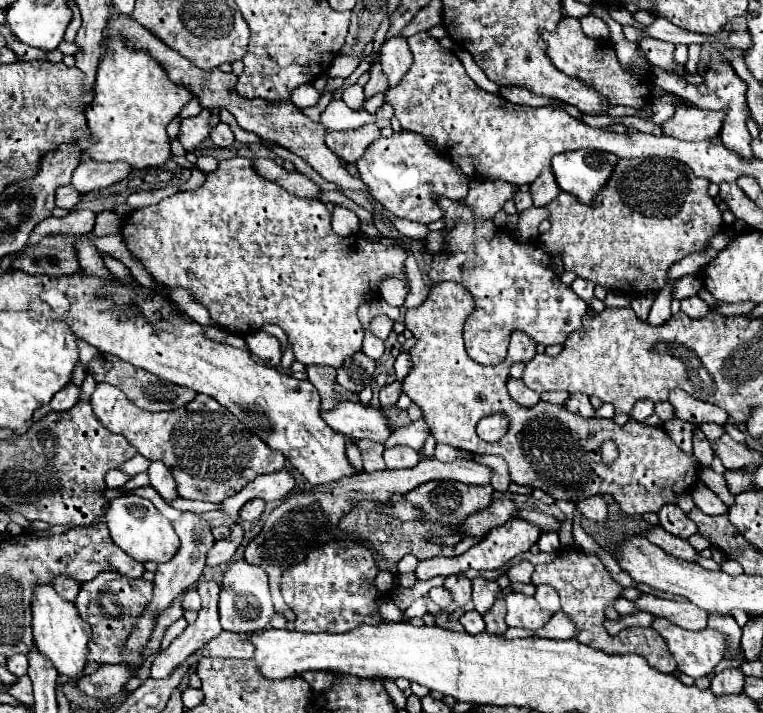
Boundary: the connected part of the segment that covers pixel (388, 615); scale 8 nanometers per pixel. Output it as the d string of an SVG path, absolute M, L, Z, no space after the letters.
M380 602L380 614L382 614L382 618L386 620L386 622L404 622L404 620L408 620L406 616L404 616L404 612L394 604L394 602Z

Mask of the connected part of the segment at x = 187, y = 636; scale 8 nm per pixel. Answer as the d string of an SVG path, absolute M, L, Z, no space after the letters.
M214 580L200 582L196 586L200 598L202 598L202 608L198 612L198 620L190 624L182 636L178 636L164 652L158 652L156 660L150 666L150 676L152 678L164 678L170 676L170 672L182 664L190 654L200 650L206 642L216 638L222 628L220 628L220 618L218 618L218 592L220 584Z

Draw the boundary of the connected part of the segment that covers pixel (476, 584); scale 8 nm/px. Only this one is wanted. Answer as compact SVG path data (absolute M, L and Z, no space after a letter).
M476 576L472 580L472 600L480 614L486 614L490 606L496 602L496 592L500 586L494 580L486 580L484 576Z

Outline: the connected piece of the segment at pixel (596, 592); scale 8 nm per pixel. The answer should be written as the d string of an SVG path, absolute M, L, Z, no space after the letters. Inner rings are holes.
M562 550L558 560L554 560L552 564L542 564L536 566L534 576L532 576L532 584L548 584L552 586L562 602L562 610L568 614L568 618L576 624L578 628L578 636L576 640L580 644L592 646L596 650L602 650L606 654L646 654L644 658L648 660L650 666L654 666L660 672L674 672L676 670L676 660L672 658L670 652L662 652L660 642L648 642L648 636L636 636L636 628L634 630L622 630L622 634L618 636L610 636L604 628L604 608L610 606L616 598L620 598L622 586L616 584L608 570L604 568L604 564L600 562L600 558L596 554L586 554L580 550ZM656 650L656 652L652 652ZM660 650L660 652L658 652Z

